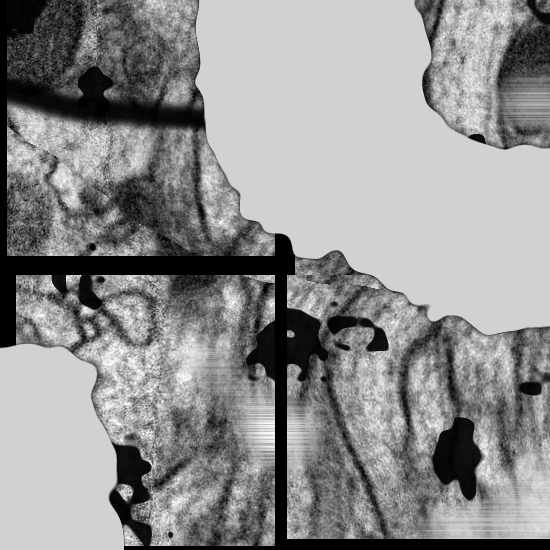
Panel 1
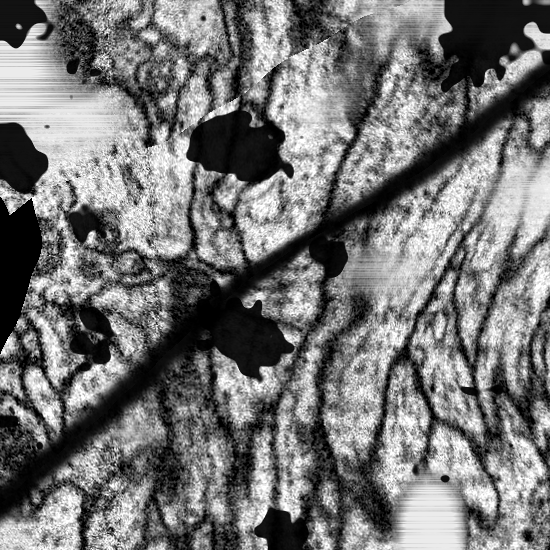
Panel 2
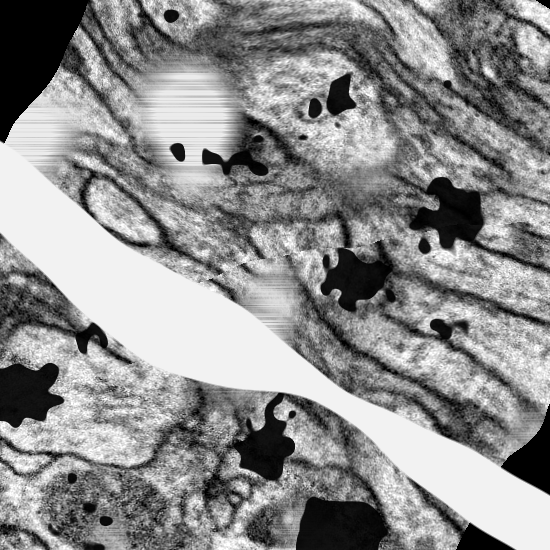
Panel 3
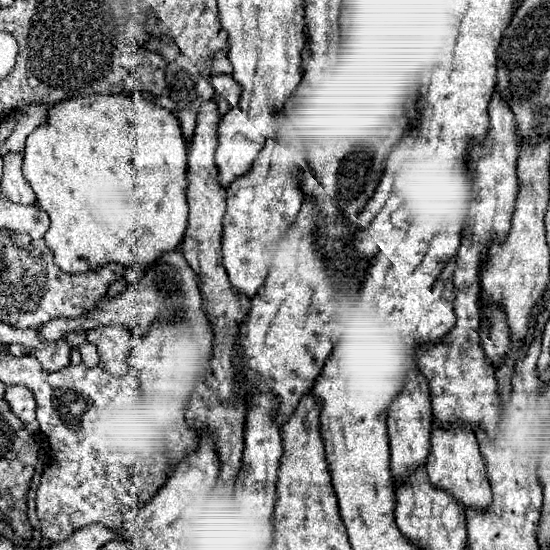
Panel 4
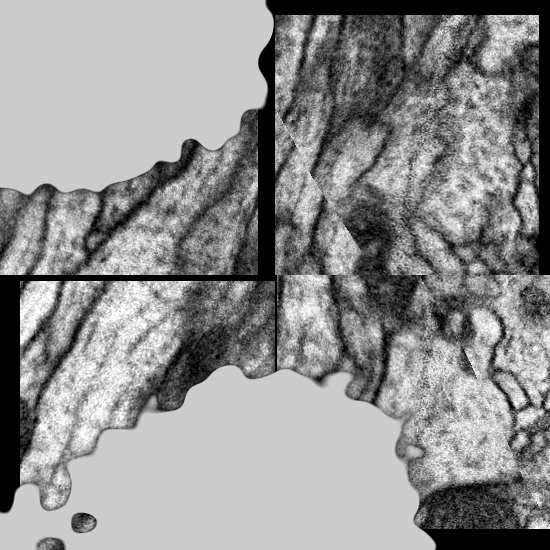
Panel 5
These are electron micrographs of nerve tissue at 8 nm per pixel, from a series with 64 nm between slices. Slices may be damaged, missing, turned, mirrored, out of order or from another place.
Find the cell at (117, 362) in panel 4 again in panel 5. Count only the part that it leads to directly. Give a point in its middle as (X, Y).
(434, 249)

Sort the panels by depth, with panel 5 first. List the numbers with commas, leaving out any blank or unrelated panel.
5, 2, 1, 4, 3

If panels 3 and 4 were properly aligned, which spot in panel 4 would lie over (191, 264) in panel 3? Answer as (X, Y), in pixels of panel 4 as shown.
(217, 209)

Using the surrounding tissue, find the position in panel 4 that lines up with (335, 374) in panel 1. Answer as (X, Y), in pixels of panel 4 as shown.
(325, 414)

